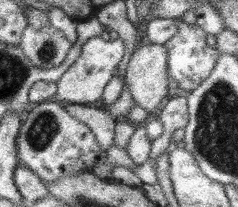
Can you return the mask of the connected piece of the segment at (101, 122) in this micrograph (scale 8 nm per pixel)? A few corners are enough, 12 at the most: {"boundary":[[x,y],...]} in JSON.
{"boundary":[[64,103],[94,132],[102,149],[114,144],[115,119],[107,109]]}

